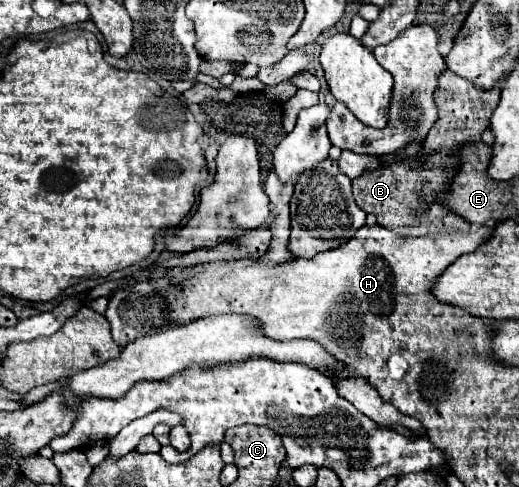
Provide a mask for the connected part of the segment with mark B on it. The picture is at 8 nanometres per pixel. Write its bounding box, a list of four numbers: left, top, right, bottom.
[353,69,501,237]

